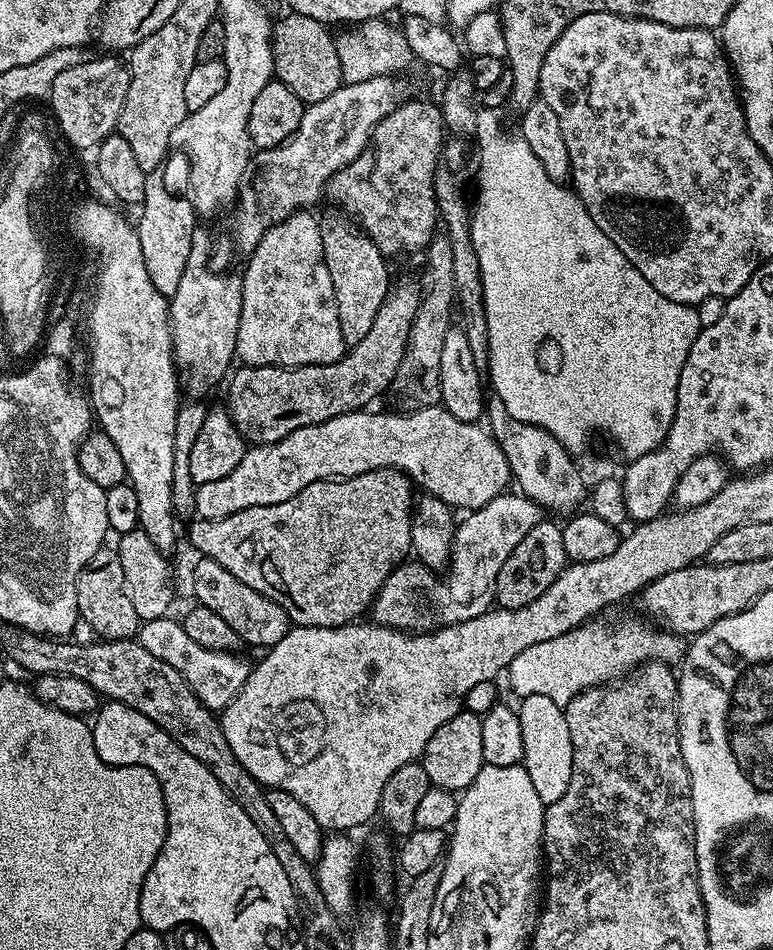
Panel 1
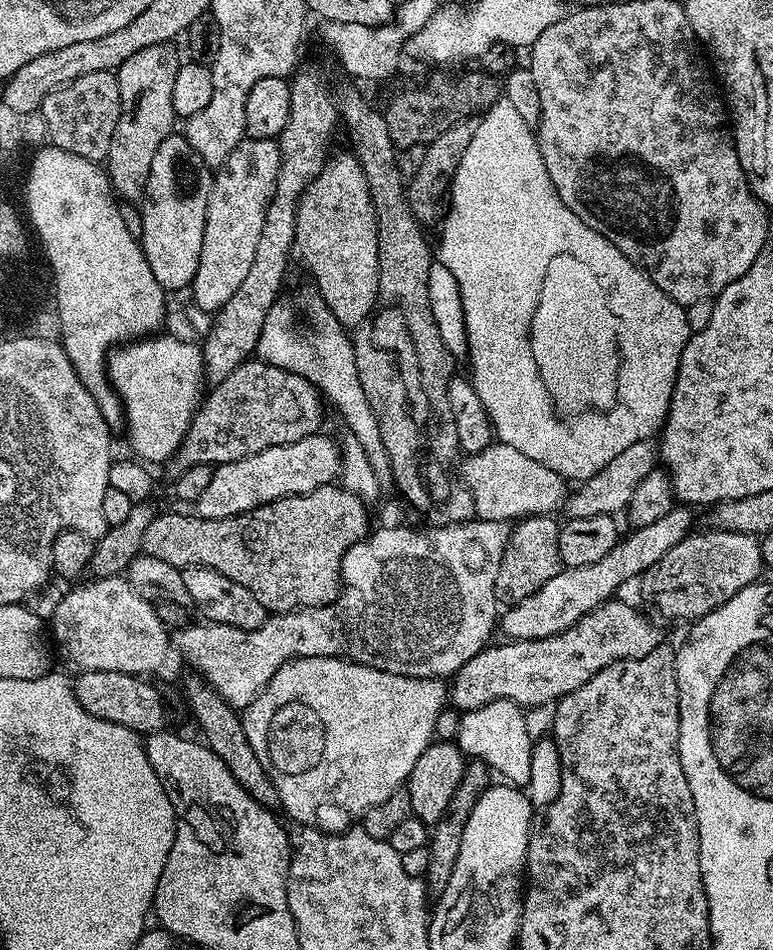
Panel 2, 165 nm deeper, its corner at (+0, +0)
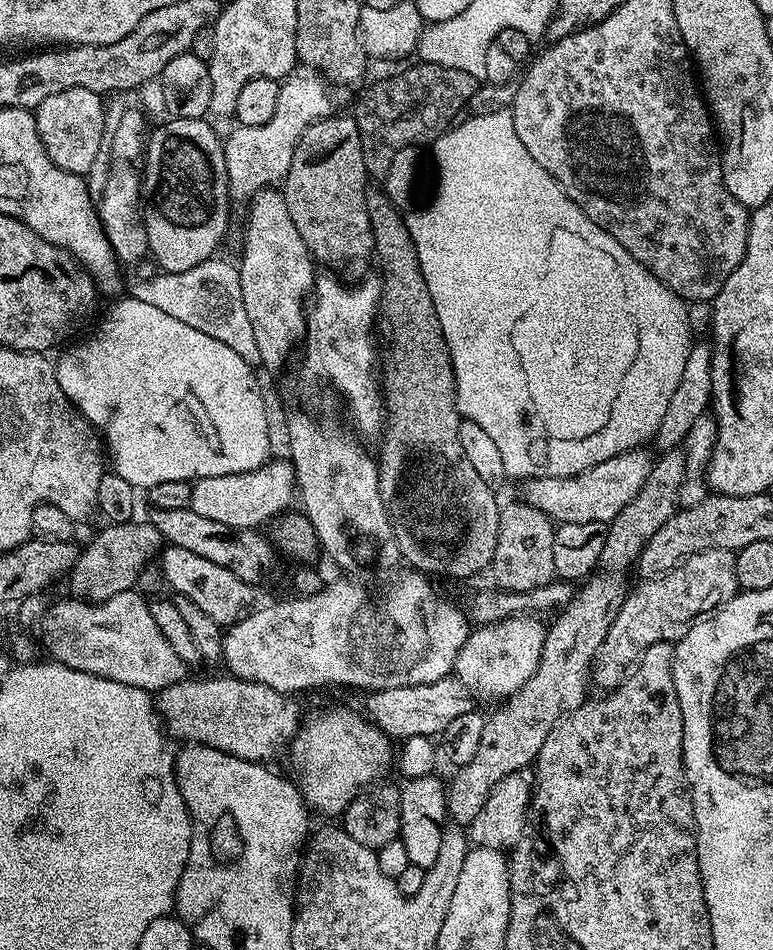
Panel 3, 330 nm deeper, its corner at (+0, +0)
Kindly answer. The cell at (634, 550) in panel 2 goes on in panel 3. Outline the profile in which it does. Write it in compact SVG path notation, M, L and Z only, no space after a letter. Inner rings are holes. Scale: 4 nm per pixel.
M521 614L475 627L455 660L453 673L460 686L477 697L506 698L521 688L537 670L547 632L537 617Z

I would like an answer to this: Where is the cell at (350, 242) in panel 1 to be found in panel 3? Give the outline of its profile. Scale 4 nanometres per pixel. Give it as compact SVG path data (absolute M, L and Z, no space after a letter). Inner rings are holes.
M333 114L306 129L294 150L290 170L284 175L282 193L291 221L313 261L340 270L336 268L343 264L364 264L373 259L372 227L364 205L369 184L368 170L363 164L362 138L351 115Z

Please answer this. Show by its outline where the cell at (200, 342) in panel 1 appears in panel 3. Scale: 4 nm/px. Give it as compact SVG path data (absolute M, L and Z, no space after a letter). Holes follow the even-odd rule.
M297 66L280 81L274 118L270 118L266 126L233 127L228 140L226 136L223 141L228 195L233 201L248 202L266 186L276 186L283 181L284 175L290 170L290 162L302 134L314 122L333 115L331 90L329 81L313 68Z

